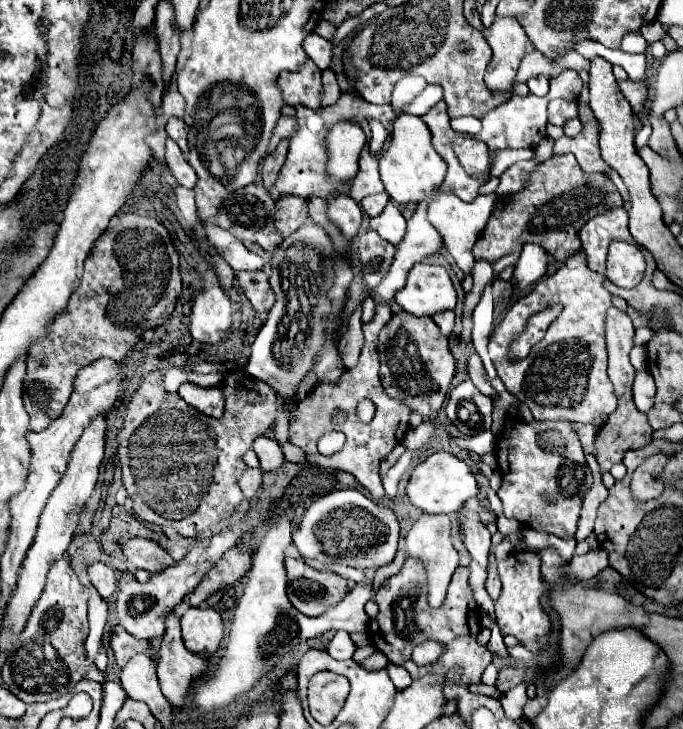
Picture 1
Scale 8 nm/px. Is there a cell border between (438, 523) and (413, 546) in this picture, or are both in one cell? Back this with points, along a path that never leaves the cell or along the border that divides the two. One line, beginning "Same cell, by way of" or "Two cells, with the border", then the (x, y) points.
Same cell, by way of (423, 531)

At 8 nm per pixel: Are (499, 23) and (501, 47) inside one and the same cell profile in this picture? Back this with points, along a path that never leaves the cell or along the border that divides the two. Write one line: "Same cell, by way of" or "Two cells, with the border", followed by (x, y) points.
Same cell, by way of (498, 36)

